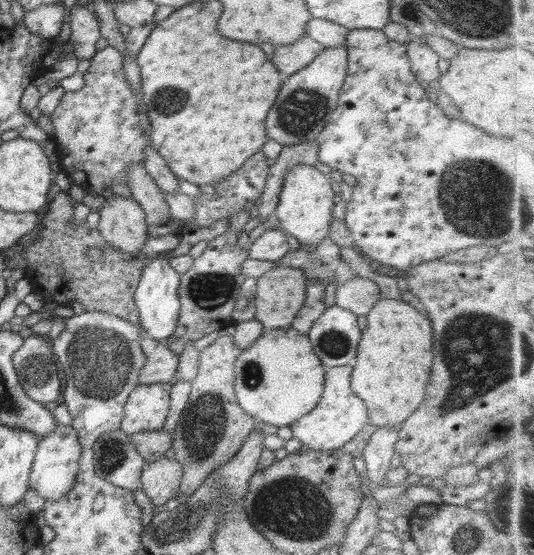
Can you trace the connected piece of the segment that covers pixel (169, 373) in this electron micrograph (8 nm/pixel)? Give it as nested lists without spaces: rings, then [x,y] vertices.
[[[148,336],[140,342],[144,351],[145,367],[139,372],[139,384],[168,383],[177,375],[179,355],[165,346],[165,342],[156,342]]]

